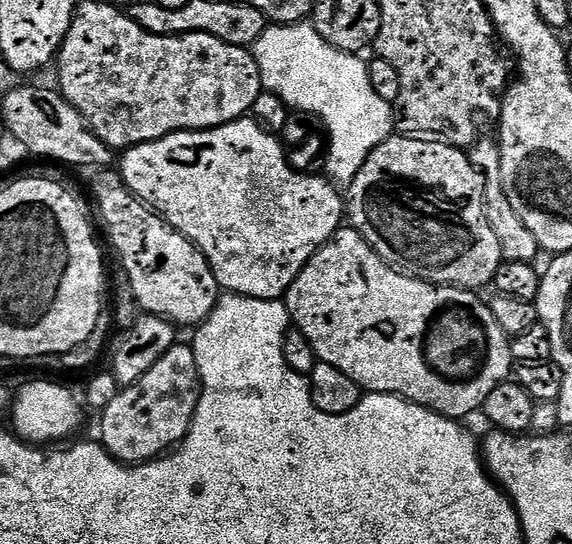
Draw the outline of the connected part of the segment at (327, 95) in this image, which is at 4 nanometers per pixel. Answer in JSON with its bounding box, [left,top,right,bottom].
[254,23,394,186]

